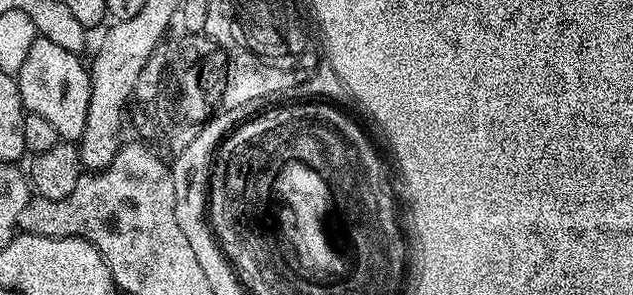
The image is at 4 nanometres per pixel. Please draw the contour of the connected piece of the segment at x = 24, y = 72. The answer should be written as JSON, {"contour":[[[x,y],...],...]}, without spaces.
{"contour":[[[38,36],[32,48],[28,48],[28,56],[16,75],[23,106],[29,113],[44,116],[44,120],[50,121],[64,142],[77,143],[88,120],[90,71],[87,63],[80,59],[77,53],[66,51],[51,40]]]}

